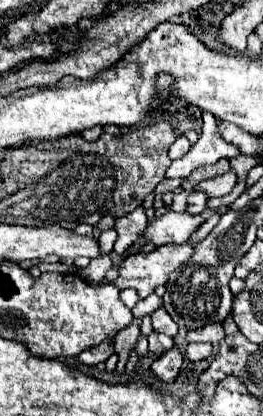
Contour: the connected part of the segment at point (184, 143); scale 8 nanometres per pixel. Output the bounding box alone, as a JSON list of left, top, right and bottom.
[168,136,190,160]

